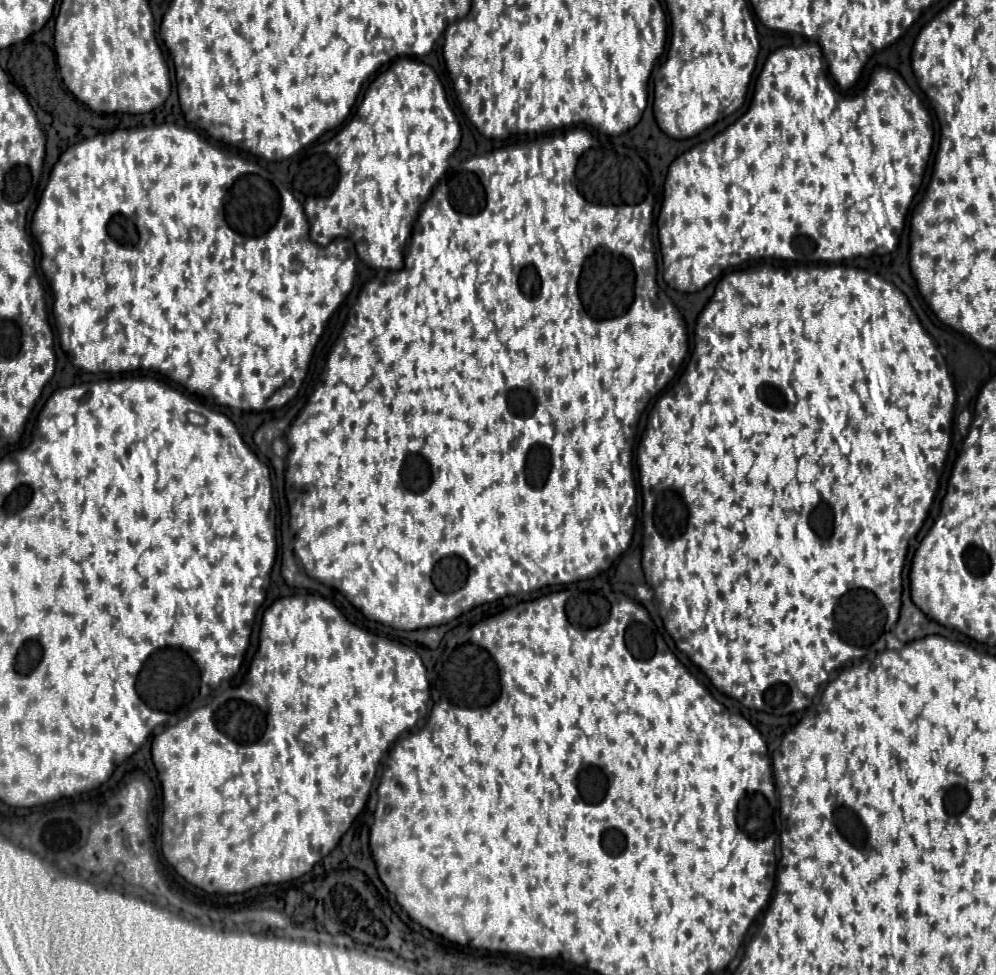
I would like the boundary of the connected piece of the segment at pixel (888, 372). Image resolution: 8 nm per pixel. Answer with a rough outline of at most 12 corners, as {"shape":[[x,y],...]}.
{"shape":[[867,270],[729,272],[633,444],[751,710],[873,660],[955,388]]}

